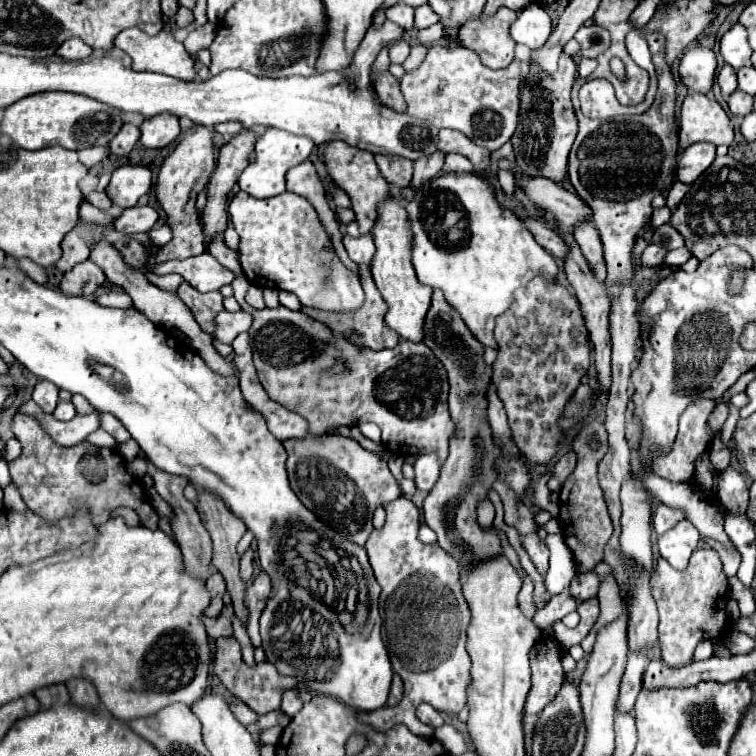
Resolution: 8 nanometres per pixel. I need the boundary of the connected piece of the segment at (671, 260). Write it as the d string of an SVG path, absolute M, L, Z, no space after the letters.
M681 247L672 251L668 251L665 257L665 264L669 267L680 267L682 264L687 262L692 254L690 251L685 247Z

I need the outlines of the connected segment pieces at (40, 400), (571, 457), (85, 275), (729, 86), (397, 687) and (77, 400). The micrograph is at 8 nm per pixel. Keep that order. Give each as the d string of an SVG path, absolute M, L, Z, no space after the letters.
M39 381L33 389L33 401L41 407L43 413L51 415L55 405L57 405L57 397L59 395L59 387L55 387L51 381Z
M569 451L569 453L565 453L565 455L555 463L553 477L551 477L551 481L549 481L549 489L557 493L557 491L561 489L561 485L563 485L563 481L567 479L567 475L569 475L573 469L575 469L575 453Z
M91 259L77 263L71 271L67 271L61 279L59 289L65 295L85 295L91 297L99 287L103 287L103 283L107 281L103 269L99 265L95 265Z
M723 65L719 75L717 75L717 83L721 87L723 99L727 99L737 89L737 73L735 73L735 69L731 65Z
M393 675L393 683L391 683L391 691L389 691L389 701L387 705L397 705L401 701L401 695L403 695L403 681L399 675Z
M73 394L71 401L75 405L78 414L87 415L95 411L93 406L82 395Z

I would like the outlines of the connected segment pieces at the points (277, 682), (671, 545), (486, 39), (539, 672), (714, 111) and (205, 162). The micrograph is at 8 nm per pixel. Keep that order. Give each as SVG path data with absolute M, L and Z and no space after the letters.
M219 637L217 639L217 653L215 653L215 675L221 679L221 683L229 689L231 695L241 699L245 705L249 705L255 713L263 715L269 711L279 709L281 697L289 689L299 689L301 683L295 677L281 675L275 665L271 663L259 663L255 667L247 667L241 659L241 645L235 637Z
M687 519L679 521L673 529L669 529L657 539L661 557L667 559L675 569L687 567L689 557L695 551L697 543L699 543L699 533Z
M499 7L493 17L475 17L459 29L459 43L481 55L483 65L503 69L513 61L515 41L509 35L509 25L515 21L515 11Z
M545 635L537 643L535 651L537 651L537 657L529 657L531 689L523 707L523 715L537 715L555 697L565 673L561 667L561 645L553 637Z
M689 93L679 117L679 147L711 141L715 145L731 145L733 127L723 107L709 95Z
M197 125L191 133L185 133L179 137L175 151L163 161L157 177L157 199L167 213L169 227L173 231L173 239L163 245L155 259L157 263L169 261L169 259L187 259L193 255L201 255L205 251L203 245L203 231L197 221L195 211L195 199L197 193L207 185L211 173L215 169L215 155L213 155L213 129Z

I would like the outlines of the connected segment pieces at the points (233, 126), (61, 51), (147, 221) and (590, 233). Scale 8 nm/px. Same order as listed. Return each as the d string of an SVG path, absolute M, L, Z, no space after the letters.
M227 121L227 123L215 125L213 129L215 129L217 133L221 133L221 135L235 135L235 133L239 133L239 131L243 129L243 125L241 125L239 121Z
M71 37L57 49L57 55L61 55L63 59L85 59L91 55L91 51L93 49L83 39Z
M135 205L125 209L115 221L113 227L125 235L135 235L135 233L149 233L155 223L157 223L157 211L149 205Z
M587 223L587 225L579 225L579 229L575 229L573 235L575 235L575 241L579 243L589 267L593 271L597 271L599 265L603 265L603 243L599 237L599 231L591 223Z

